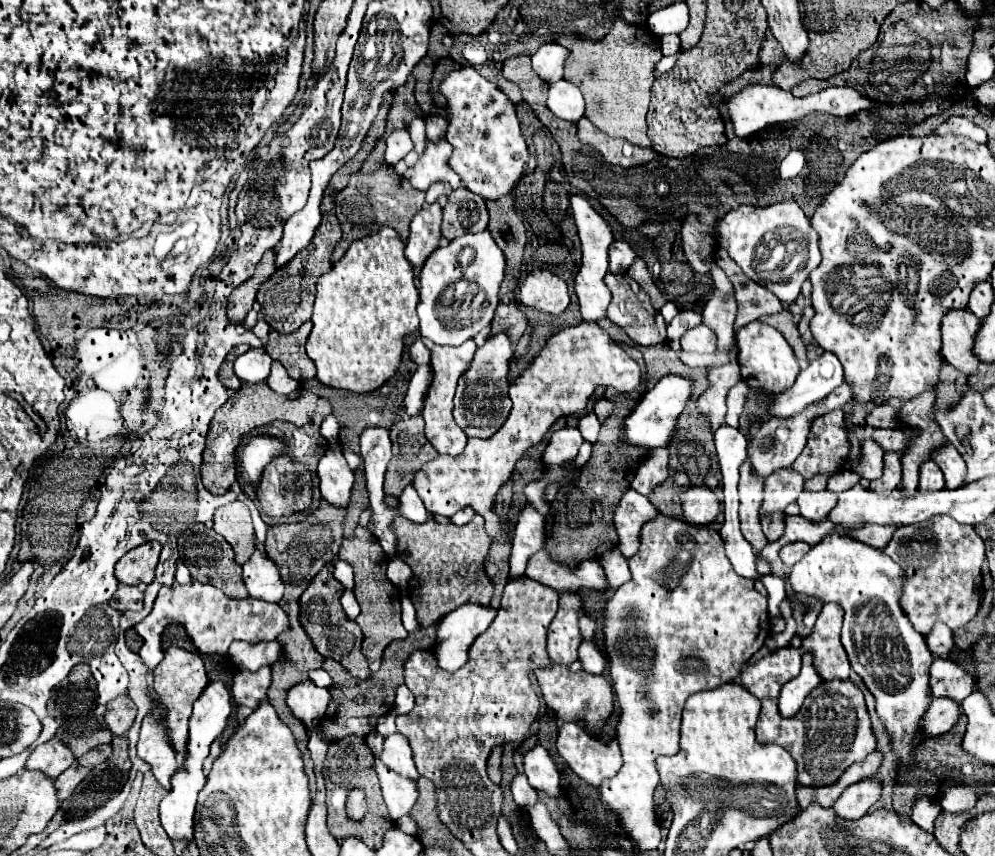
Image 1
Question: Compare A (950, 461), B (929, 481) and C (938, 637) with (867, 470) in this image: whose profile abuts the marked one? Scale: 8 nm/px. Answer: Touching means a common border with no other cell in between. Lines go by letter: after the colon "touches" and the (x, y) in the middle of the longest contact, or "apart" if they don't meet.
A: apart
B: apart
C: apart

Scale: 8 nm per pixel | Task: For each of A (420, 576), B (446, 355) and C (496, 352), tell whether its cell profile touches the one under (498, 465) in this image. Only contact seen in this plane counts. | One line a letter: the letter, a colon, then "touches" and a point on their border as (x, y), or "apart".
A: touches (483, 527)
B: touches (457, 454)
C: touches (504, 421)

